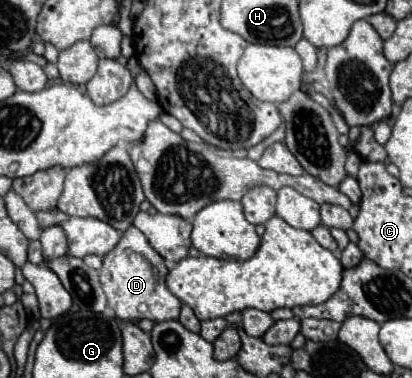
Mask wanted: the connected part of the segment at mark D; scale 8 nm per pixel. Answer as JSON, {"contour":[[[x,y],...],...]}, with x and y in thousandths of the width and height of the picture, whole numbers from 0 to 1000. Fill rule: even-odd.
{"contour":[[[313,598],[289,646],[250,677],[250,704],[240,714],[240,746],[260,783],[260,810],[279,820],[284,841],[337,852],[362,841],[371,852],[430,847],[439,825],[439,794],[410,772],[400,757],[405,704],[400,688],[367,656],[352,619],[328,598]]]}

